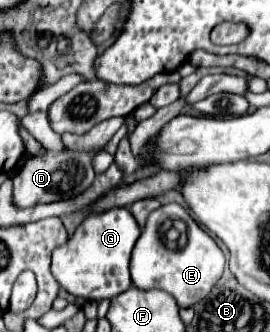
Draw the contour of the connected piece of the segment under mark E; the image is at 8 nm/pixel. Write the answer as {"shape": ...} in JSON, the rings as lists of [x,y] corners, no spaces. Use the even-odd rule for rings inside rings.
{"shape":[[[169,203],[159,207],[149,215],[149,221],[141,233],[141,237],[135,243],[133,255],[131,255],[131,279],[137,289],[161,289],[175,297],[179,307],[193,307],[201,299],[209,295],[209,291],[217,285],[217,281],[223,275],[225,267],[225,255],[215,243],[215,239],[205,233],[189,215],[189,211],[183,205]],[[167,219],[181,219],[187,223],[187,235],[189,241],[183,251],[169,251],[161,243],[161,225]]]}

